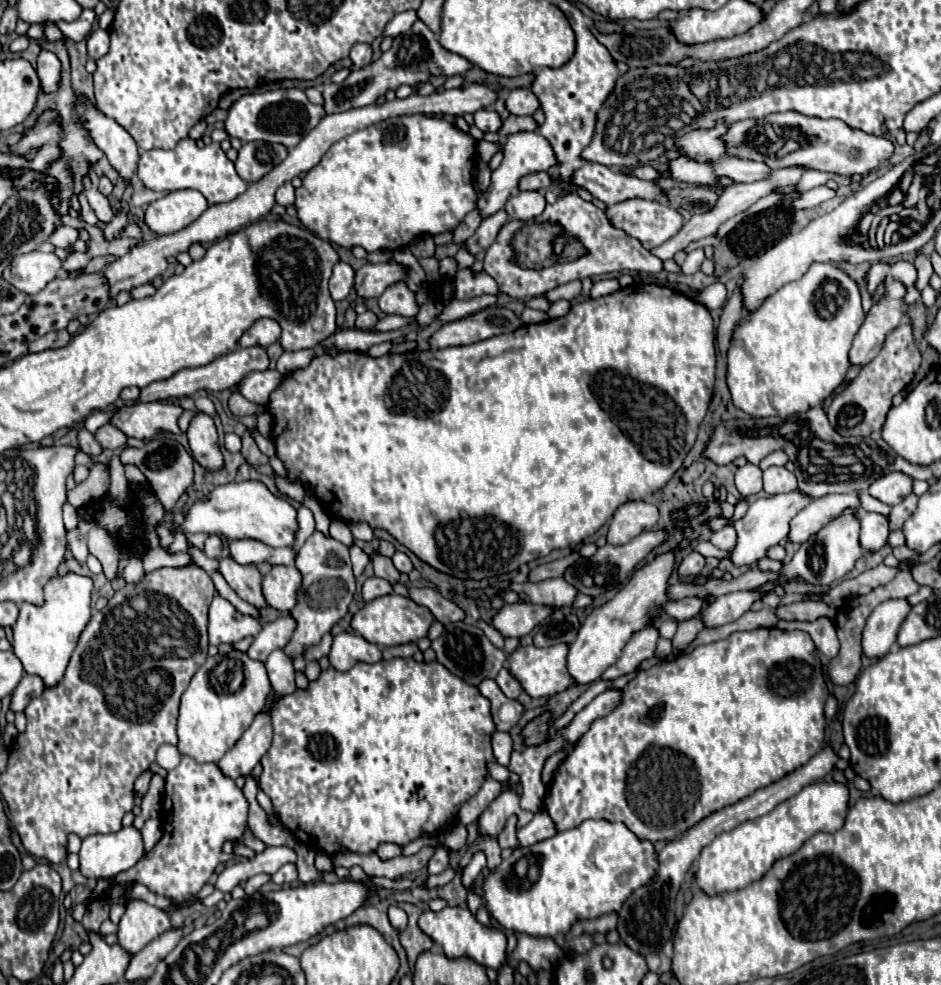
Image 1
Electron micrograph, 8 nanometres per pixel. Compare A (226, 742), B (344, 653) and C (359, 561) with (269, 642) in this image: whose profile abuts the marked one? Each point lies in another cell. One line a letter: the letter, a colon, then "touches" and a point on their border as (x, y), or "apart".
A: touches (253, 658)
B: apart
C: apart

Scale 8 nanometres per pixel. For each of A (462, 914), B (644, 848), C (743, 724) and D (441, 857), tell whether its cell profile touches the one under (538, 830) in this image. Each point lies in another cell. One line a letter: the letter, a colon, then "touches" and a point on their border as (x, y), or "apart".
A: apart
B: touches (539, 841)
C: touches (551, 818)
D: apart

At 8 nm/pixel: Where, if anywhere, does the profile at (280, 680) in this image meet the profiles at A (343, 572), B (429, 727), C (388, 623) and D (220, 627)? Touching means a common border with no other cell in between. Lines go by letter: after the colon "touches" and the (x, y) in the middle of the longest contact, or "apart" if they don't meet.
A: touches (287, 654)
B: touches (289, 694)
C: apart
D: apart

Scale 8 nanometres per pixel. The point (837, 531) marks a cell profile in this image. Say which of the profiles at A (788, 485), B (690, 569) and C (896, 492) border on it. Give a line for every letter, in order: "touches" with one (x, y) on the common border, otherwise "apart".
A: apart
B: apart
C: apart

